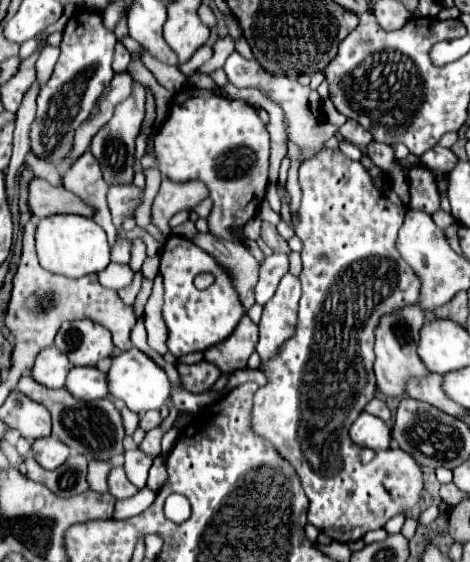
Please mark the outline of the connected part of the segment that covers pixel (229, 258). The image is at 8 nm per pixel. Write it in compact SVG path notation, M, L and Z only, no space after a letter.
M196 234L192 242L198 248L206 250L210 256L214 256L214 260L220 266L226 266L226 270L230 270L234 274L234 286L240 294L240 302L242 302L244 310L252 308L248 312L248 316L252 318L254 324L258 324L260 316L262 316L262 306L254 304L254 286L258 280L258 262L248 252L248 248L242 244L236 244L236 242L216 238L212 234Z

